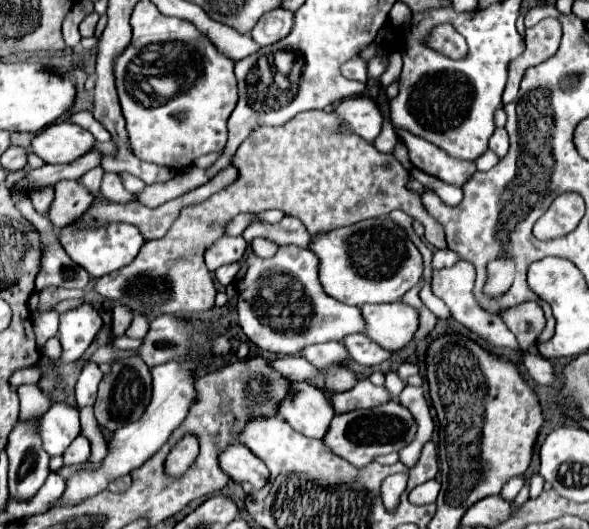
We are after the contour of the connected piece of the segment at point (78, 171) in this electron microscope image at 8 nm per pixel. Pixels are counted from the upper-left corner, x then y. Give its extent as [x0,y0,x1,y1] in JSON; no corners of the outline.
[19,150,103,190]

